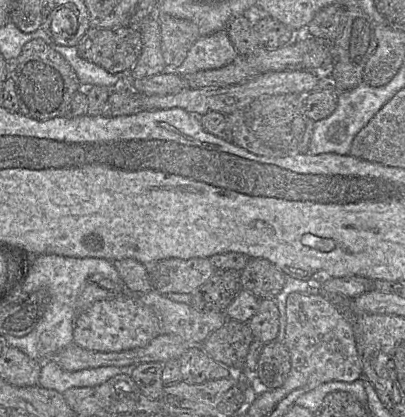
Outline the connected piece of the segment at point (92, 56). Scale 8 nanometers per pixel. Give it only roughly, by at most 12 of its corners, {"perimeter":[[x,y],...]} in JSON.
{"perimeter":[[135,26],[86,30],[78,55],[129,72],[142,49]]}

